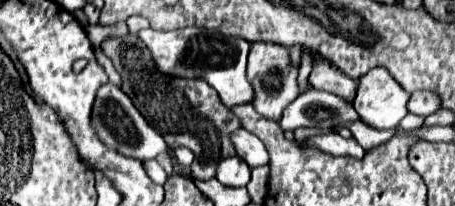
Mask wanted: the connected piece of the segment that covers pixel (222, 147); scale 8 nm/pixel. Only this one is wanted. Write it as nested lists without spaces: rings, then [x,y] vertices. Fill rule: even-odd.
[[[134,34],[106,38],[102,42],[102,50],[122,76],[122,92],[130,96],[130,100],[146,118],[146,122],[156,132],[160,132],[160,136],[170,148],[186,146],[196,154],[196,160],[192,162],[192,176],[196,180],[210,180],[216,174],[216,166],[220,164],[220,160],[236,154],[234,144],[230,144],[230,136],[232,132],[242,128],[242,124],[238,124],[238,118],[230,112],[230,108],[222,104],[210,84],[206,84],[204,80],[162,76],[162,72],[154,68],[150,52],[146,52],[146,46]]]

